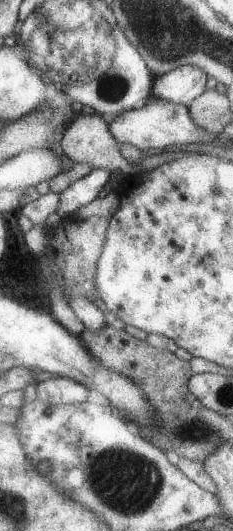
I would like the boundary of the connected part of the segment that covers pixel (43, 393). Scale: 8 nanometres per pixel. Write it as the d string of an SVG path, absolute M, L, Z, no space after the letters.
M50 377L37 383L37 398L49 405L69 405L87 400L90 389L68 377Z

